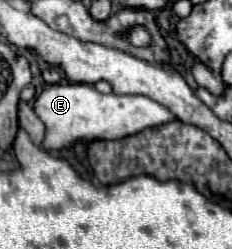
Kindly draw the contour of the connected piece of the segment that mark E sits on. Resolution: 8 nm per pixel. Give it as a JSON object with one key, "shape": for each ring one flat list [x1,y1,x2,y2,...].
{"shape":[[52,83,46,85,34,99,34,113,46,125,46,137,42,147,46,151,58,151,74,145,76,141,100,141,122,139,126,135,140,133,146,127,162,125,176,119,166,107,144,95,102,95,88,83]]}

